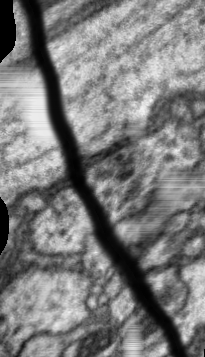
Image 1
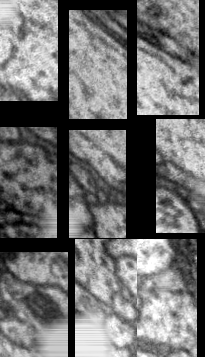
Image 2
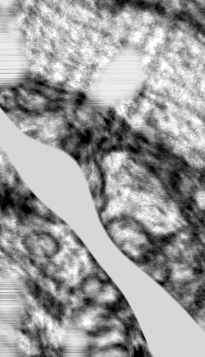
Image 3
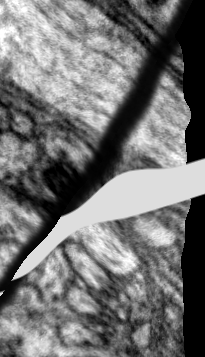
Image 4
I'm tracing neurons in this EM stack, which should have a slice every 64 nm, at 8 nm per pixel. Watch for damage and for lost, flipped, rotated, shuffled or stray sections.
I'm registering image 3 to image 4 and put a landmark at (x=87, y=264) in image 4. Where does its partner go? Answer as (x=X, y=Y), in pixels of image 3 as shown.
(x=130, y=238)

